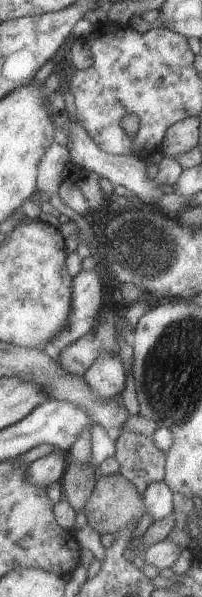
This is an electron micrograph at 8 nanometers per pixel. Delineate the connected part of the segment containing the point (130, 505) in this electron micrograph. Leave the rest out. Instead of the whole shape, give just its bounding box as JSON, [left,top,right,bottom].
[84,475,147,536]

